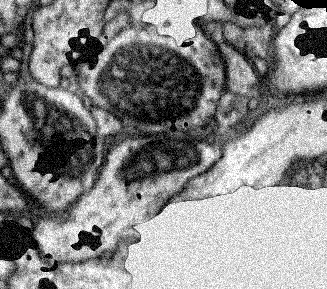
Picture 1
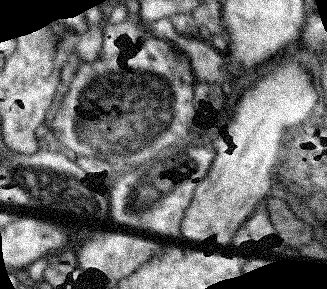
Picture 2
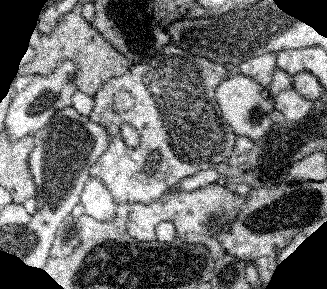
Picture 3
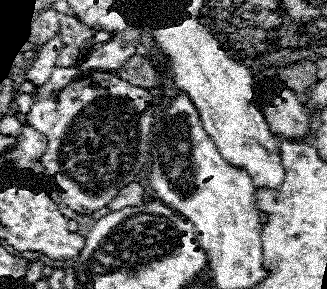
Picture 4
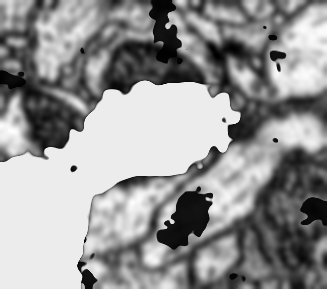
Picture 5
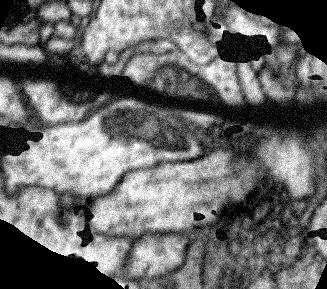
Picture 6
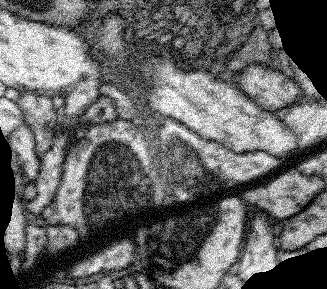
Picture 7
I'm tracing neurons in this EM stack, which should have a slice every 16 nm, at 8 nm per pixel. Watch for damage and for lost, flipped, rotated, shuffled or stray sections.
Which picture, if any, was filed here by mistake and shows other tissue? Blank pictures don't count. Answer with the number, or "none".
3

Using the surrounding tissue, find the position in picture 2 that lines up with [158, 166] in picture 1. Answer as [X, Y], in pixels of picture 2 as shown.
[161, 189]

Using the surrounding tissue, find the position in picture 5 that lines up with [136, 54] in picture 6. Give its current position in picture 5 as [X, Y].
[88, 56]

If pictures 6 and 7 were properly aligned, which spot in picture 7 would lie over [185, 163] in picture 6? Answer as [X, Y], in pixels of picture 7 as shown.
[187, 123]

